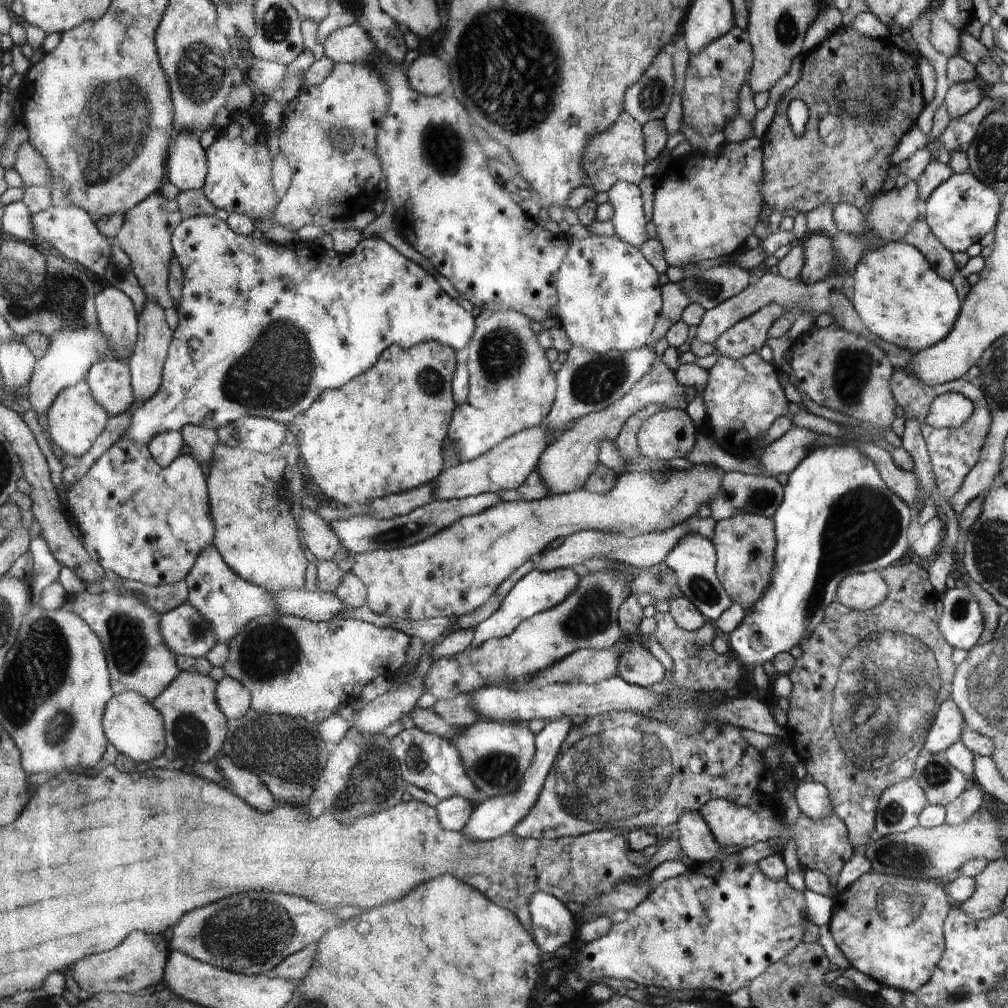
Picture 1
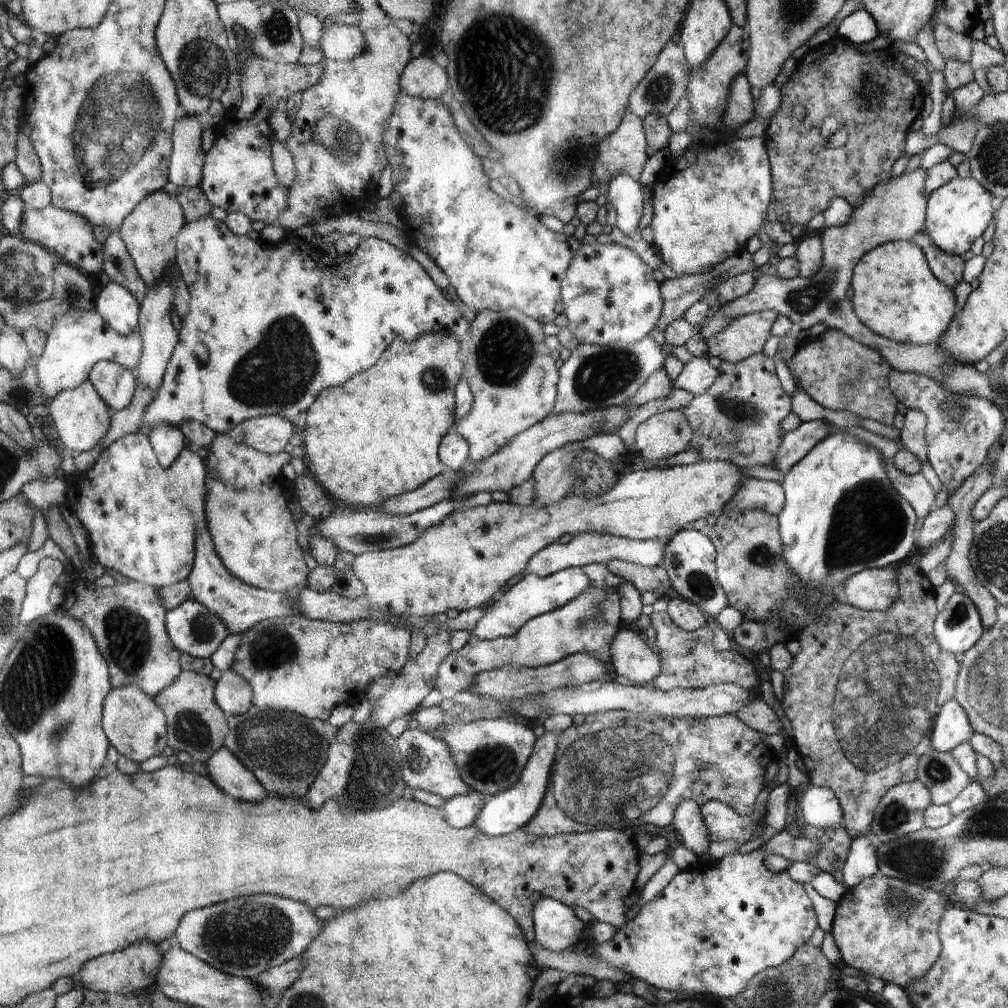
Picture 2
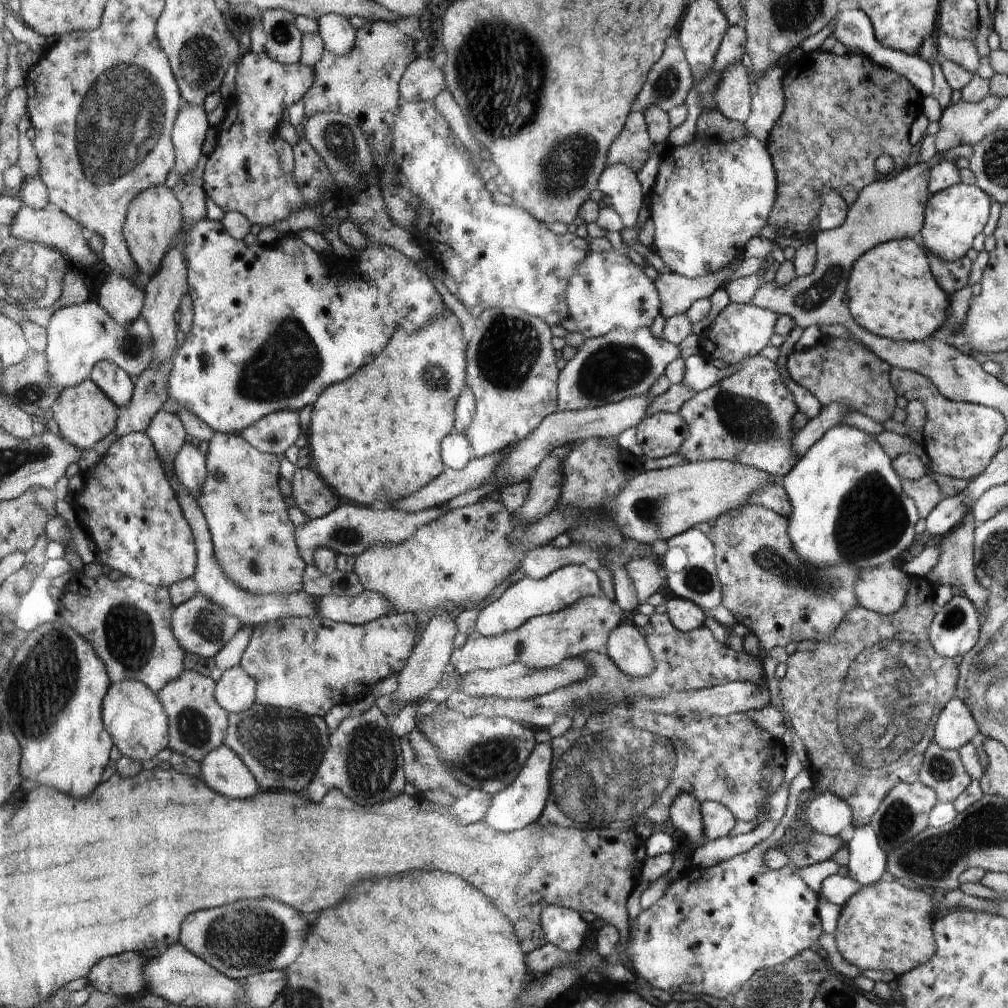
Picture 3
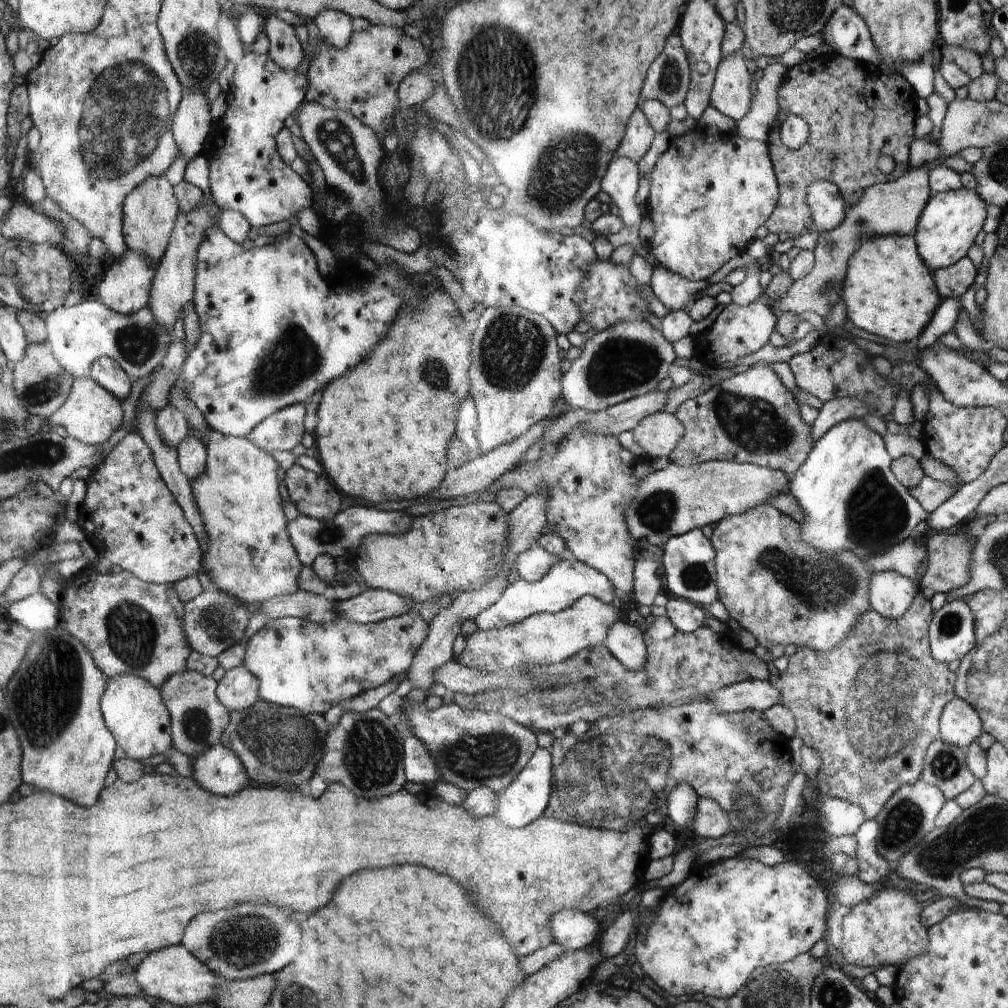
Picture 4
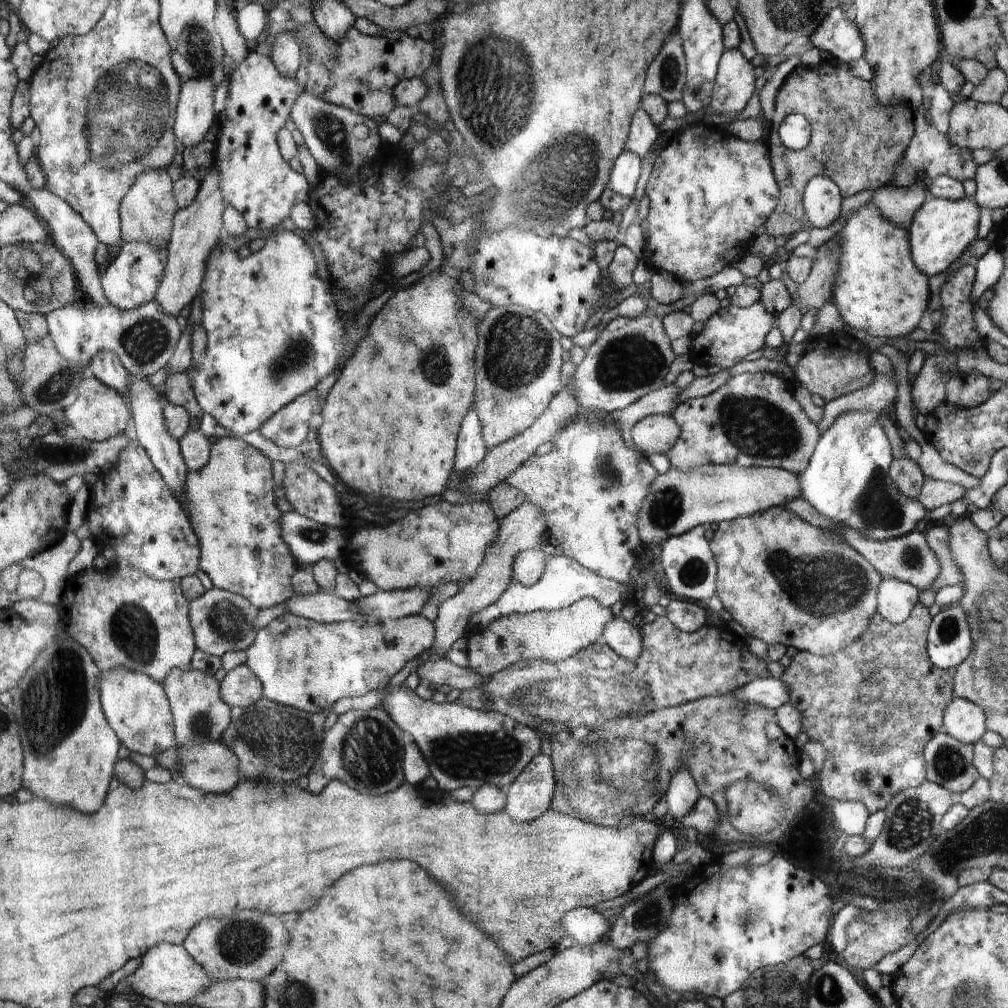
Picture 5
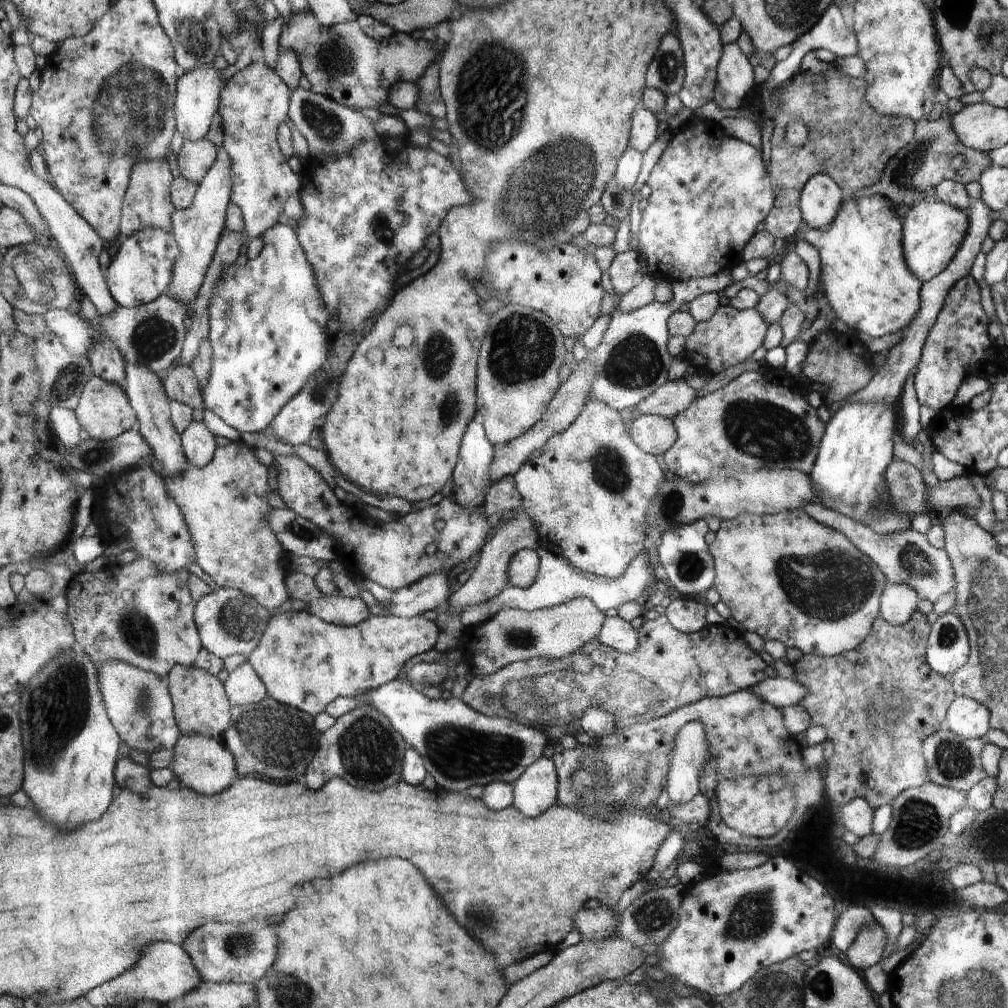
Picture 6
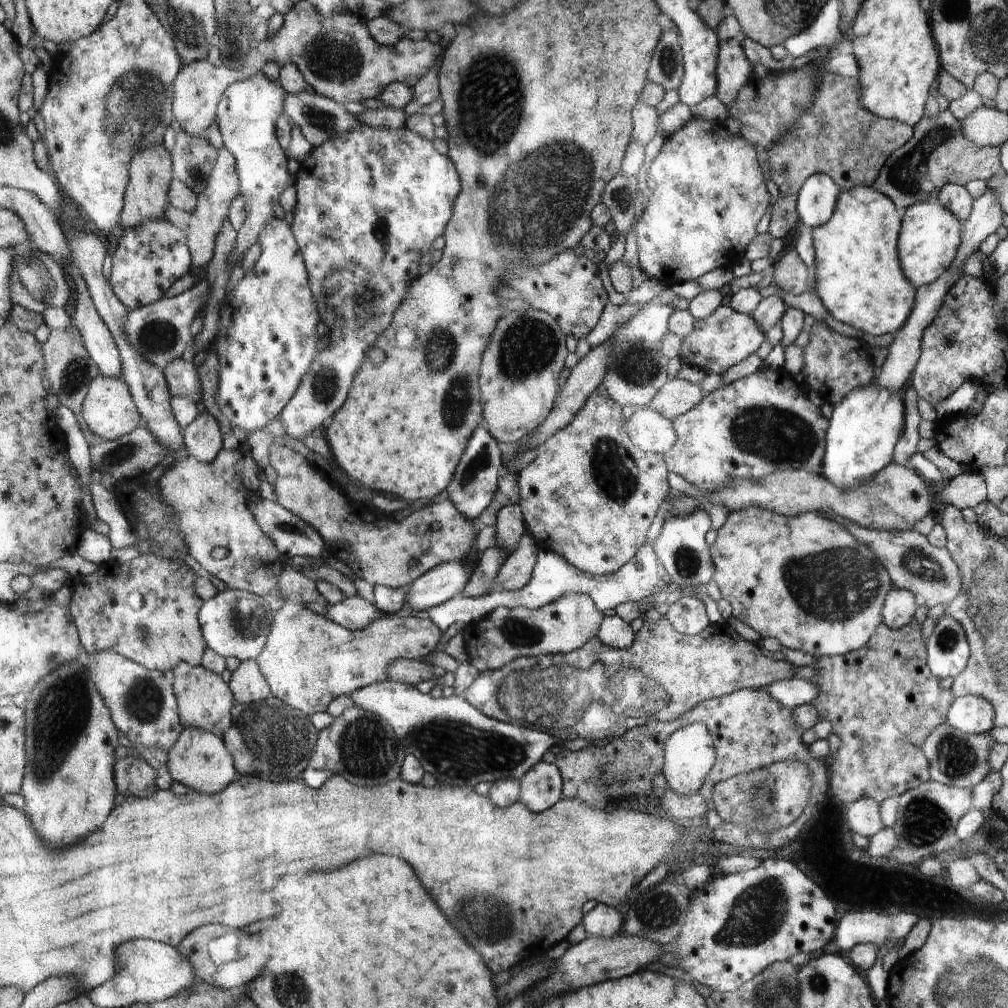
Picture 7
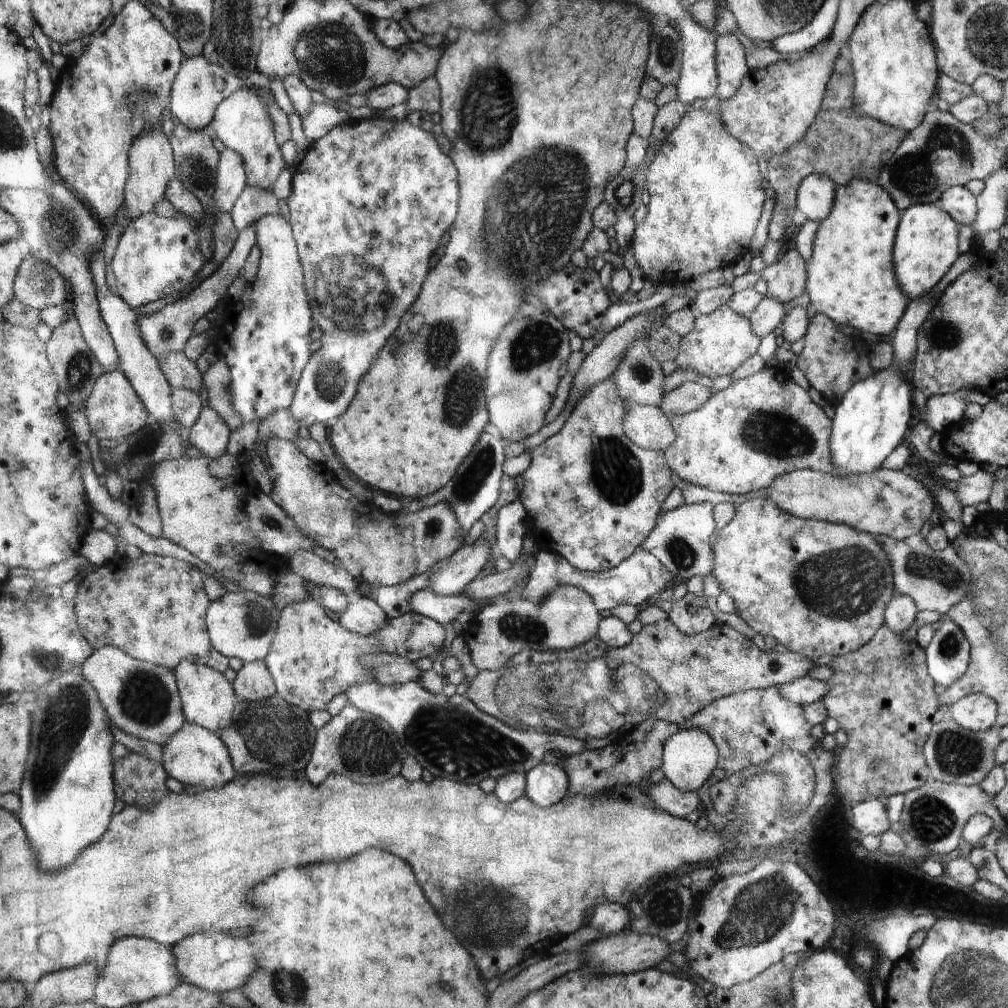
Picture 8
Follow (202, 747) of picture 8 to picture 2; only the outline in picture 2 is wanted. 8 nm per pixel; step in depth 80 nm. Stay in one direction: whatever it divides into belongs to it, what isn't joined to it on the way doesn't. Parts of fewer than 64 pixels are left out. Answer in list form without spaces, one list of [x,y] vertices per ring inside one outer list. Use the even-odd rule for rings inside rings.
[[[225,746],[205,761],[205,764],[210,780],[222,790],[226,788],[230,796],[238,796],[238,800],[258,802],[268,794],[257,776]]]

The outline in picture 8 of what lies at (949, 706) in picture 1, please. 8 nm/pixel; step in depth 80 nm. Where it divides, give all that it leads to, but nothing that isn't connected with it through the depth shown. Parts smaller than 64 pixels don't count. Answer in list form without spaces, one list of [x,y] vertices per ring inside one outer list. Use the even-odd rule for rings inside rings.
[[[970,693],[948,708],[947,717],[971,731],[985,731],[995,726],[997,704],[982,693]]]

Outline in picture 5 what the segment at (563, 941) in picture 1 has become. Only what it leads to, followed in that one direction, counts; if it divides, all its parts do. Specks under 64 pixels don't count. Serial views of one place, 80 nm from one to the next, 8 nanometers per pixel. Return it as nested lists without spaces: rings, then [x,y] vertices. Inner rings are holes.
[[[578,907],[563,917],[562,928],[564,937],[572,938],[574,945],[589,945],[607,938],[612,928],[612,920],[606,919],[592,907]]]

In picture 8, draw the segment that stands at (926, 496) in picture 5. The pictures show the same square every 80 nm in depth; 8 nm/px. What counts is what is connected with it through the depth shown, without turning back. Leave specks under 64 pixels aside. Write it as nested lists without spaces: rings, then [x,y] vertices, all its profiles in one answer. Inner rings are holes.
[[[981,467],[975,474],[965,476],[957,481],[954,491],[963,506],[977,506],[987,502],[995,483],[995,474]]]

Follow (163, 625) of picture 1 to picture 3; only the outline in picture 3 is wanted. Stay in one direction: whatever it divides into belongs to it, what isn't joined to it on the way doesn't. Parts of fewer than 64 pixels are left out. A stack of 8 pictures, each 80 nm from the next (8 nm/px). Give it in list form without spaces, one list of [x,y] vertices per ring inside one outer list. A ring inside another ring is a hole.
[[[196,594],[186,602],[176,606],[171,618],[171,626],[186,652],[213,658],[242,628],[242,620],[208,597]]]

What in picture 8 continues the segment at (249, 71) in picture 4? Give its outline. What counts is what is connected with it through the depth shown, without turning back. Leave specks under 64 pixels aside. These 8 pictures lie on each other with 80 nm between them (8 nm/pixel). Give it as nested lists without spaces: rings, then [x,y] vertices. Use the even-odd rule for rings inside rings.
[[[244,88],[234,91],[216,110],[210,126],[226,149],[237,152],[244,161],[248,185],[272,191],[276,177],[286,169],[285,160],[274,134],[269,104],[274,103],[268,89]],[[255,223],[244,230],[240,230],[237,243],[233,246],[228,258],[222,262],[219,268],[211,274],[210,277],[200,282],[187,297],[174,301],[173,304],[167,304],[159,312],[154,314],[138,316],[138,324],[141,329],[142,340],[145,341],[149,351],[153,353],[160,362],[169,352],[184,351],[188,340],[192,338],[192,329],[199,318],[206,316],[208,312],[216,309],[216,304],[222,300],[226,294],[228,286],[236,280],[244,270],[245,260],[248,258],[250,251],[257,244]]]

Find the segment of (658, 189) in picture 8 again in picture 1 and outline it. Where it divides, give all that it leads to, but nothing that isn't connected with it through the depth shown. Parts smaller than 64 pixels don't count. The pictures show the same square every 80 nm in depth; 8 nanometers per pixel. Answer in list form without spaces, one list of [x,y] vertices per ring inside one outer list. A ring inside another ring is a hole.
[[[748,137],[739,143],[722,146],[717,155],[704,156],[700,152],[676,157],[666,162],[656,176],[653,216],[656,236],[663,248],[668,266],[686,267],[702,260],[714,260],[728,254],[738,254],[746,238],[752,234],[762,208],[763,152],[759,137]]]

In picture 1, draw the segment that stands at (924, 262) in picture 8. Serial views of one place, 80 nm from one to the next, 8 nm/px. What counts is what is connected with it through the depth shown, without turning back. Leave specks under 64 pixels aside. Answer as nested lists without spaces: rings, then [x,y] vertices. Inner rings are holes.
[[[970,171],[953,174],[945,180],[924,202],[926,224],[934,236],[950,252],[966,252],[975,242],[995,230],[996,221],[1001,209],[1001,195],[993,188],[980,182]]]

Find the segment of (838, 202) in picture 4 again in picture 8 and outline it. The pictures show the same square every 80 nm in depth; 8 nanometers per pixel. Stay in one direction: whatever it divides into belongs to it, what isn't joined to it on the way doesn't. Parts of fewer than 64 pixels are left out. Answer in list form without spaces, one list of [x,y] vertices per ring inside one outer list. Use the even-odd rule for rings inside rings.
[[[814,173],[800,184],[798,210],[802,220],[824,220],[834,202],[836,185],[824,173]]]

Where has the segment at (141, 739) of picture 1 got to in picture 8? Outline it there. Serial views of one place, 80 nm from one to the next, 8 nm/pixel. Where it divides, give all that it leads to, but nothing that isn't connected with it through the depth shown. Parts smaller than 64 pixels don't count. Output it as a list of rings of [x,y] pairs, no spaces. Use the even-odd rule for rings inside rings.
[[[108,645],[97,648],[82,666],[82,675],[93,685],[102,706],[109,714],[110,720],[126,734],[142,740],[152,741],[161,747],[185,726],[184,705],[181,703],[180,690],[177,688],[176,675],[165,666],[155,665],[135,659],[121,648]]]

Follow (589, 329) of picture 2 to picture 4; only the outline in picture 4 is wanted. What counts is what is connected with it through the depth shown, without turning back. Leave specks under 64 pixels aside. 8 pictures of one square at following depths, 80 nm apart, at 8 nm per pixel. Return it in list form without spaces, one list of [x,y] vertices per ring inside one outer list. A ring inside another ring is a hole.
[[[610,259],[597,260],[582,280],[573,301],[578,308],[581,308],[583,320],[590,323],[590,329],[597,331],[604,331],[606,327],[613,326],[614,323],[638,319],[642,310],[646,308],[646,302],[636,292],[636,280],[632,278],[632,274],[626,270],[625,266],[614,264]]]

